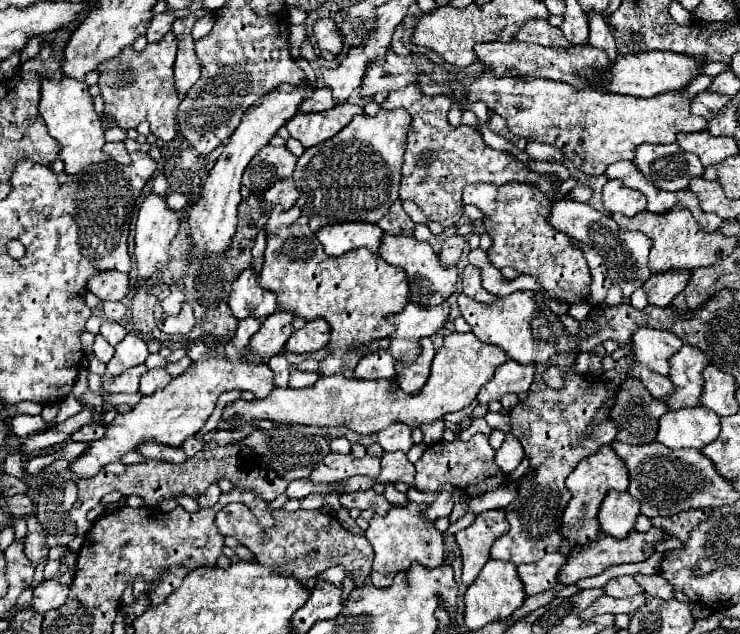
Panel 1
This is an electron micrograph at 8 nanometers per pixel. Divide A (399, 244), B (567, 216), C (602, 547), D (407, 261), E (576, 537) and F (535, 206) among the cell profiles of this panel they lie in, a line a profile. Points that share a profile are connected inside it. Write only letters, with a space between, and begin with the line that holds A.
A D
B
C
E
F

